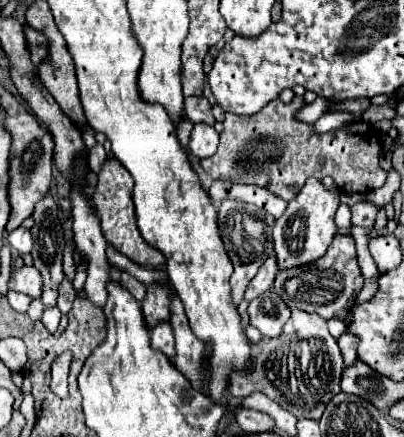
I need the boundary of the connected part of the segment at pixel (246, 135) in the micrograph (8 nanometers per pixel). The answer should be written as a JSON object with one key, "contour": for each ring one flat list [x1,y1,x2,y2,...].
{"contour":[[295,96,289,104,281,100,269,102,261,112,253,116,227,114,221,132,221,144,217,152,201,160,201,168,213,178,231,180,237,184,253,184,267,188,283,200,293,200,303,188,309,176,323,180,331,176,341,192,365,194,381,188,387,180,387,172,379,166,378,135,365,122,353,122,335,132,319,134,313,124,297,120,297,112,305,106,303,96]]}

